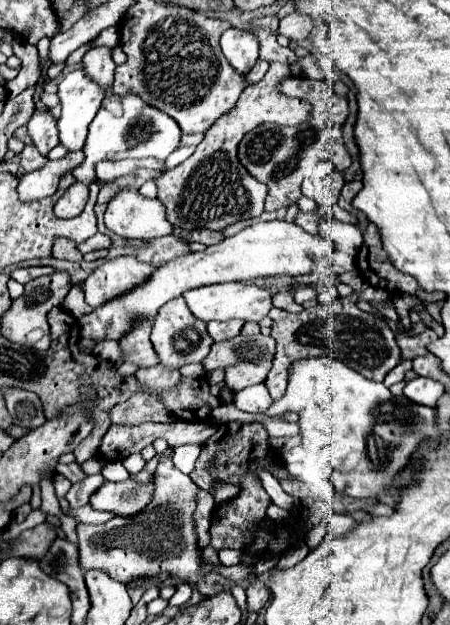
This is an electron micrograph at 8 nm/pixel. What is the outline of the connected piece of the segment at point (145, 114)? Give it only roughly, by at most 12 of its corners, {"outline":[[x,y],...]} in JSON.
{"outline":[[107,93],[73,177],[97,181],[103,159],[165,161],[173,117],[135,93]]}

